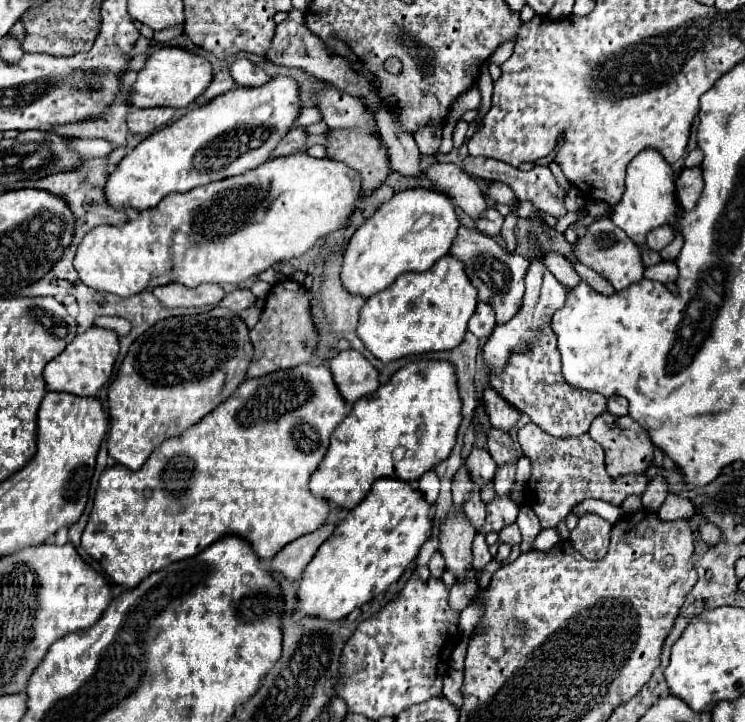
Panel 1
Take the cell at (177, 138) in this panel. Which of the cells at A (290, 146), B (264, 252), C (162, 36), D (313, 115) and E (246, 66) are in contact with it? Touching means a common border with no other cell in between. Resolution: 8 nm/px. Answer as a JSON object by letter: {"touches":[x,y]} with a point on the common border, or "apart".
{"A":{"touches":[281,139]},"B":{"touches":[206,184]},"C":"apart","D":{"touches":[298,115]},"E":{"touches":[252,86]}}

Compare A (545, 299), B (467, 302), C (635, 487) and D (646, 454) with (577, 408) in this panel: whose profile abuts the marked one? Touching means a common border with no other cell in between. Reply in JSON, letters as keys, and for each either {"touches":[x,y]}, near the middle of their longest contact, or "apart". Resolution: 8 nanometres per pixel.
{"A":{"touches":[520,352]},"B":"apart","C":{"touches":[555,436]},"D":{"touches":[594,419]}}

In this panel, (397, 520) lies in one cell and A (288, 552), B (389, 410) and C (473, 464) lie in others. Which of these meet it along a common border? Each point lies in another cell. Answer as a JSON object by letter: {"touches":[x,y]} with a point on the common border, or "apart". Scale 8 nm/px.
{"A":{"touches":[315,553]},"B":{"touches":[378,479]},"C":"apart"}

